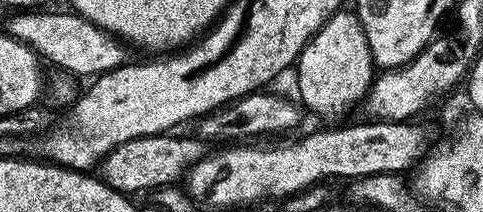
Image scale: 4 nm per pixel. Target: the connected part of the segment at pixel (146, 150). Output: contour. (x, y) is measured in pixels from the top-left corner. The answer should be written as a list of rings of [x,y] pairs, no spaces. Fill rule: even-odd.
[[[179,135],[138,137],[113,147],[99,162],[97,166],[98,176],[118,193],[128,195],[143,193],[146,189],[154,191],[162,189],[165,185],[176,184],[191,166],[196,165],[203,158],[205,145],[195,135],[192,137],[175,136]]]

